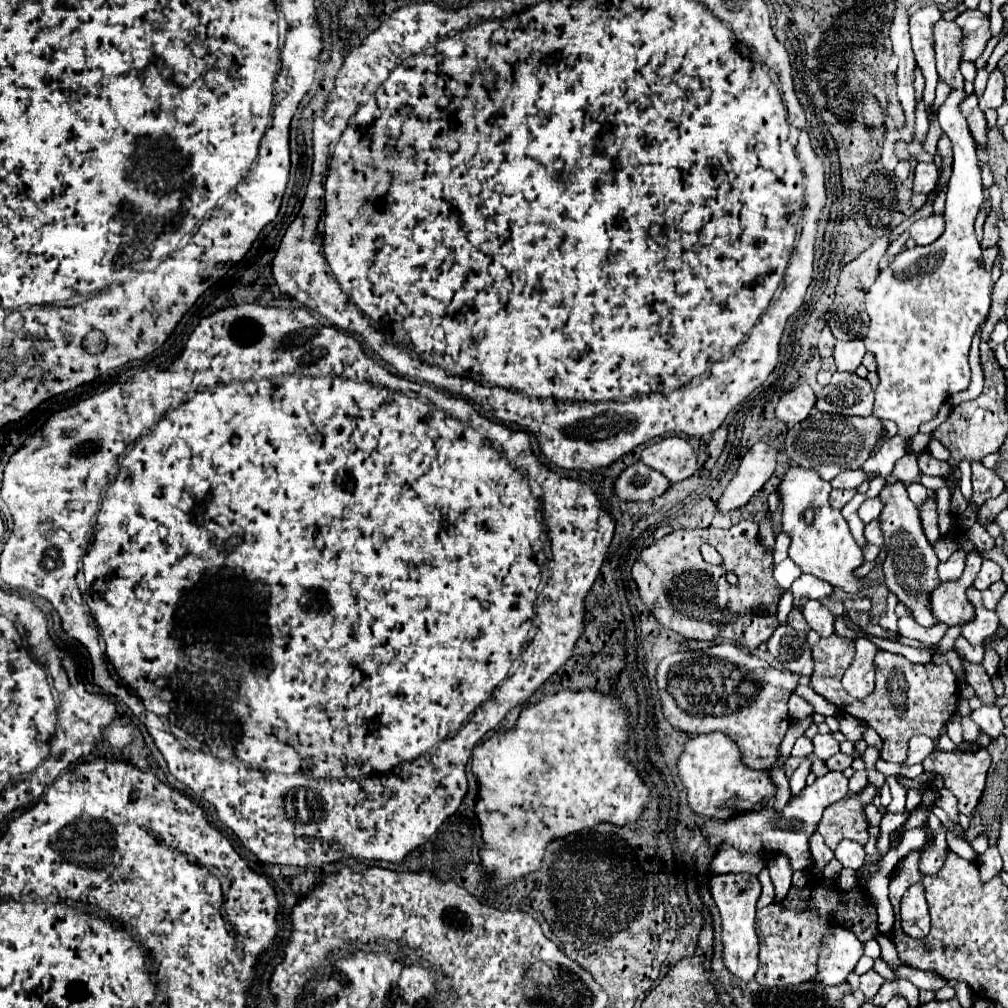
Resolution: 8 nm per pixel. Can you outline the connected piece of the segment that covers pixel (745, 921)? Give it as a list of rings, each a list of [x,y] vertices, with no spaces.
[[[716,874],[708,882],[710,894],[722,916],[724,962],[728,970],[744,982],[754,980],[758,968],[758,934],[756,934],[756,902],[760,898],[760,882],[754,874]]]

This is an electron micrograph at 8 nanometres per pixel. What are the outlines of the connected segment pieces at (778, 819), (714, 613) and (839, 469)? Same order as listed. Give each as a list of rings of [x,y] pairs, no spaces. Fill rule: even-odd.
[[[828,772],[826,776],[816,778],[816,782],[812,786],[806,786],[798,798],[790,800],[786,804],[784,812],[776,812],[774,808],[766,806],[760,812],[744,812],[722,824],[710,822],[706,826],[706,832],[708,832],[708,836],[720,836],[722,846],[730,844],[730,846],[736,846],[750,854],[764,854],[766,858],[770,858],[774,854],[786,854],[792,862],[792,870],[806,870],[808,862],[810,862],[808,840],[816,832],[822,812],[830,804],[842,800],[846,794],[848,794],[848,778],[842,772]]]
[[[740,520],[728,530],[720,528],[704,528],[704,530],[674,530],[672,534],[656,540],[652,546],[644,548],[632,566],[632,576],[638,584],[642,602],[652,610],[654,618],[662,622],[666,628],[682,634],[684,638],[706,640],[706,642],[734,642],[744,646],[746,650],[758,648],[766,642],[778,626],[778,602],[780,602],[780,588],[772,576],[774,560],[772,550],[766,550],[758,540],[758,522],[754,520]],[[710,544],[722,556],[722,566],[712,566],[704,562],[700,554],[700,546]],[[734,572],[738,584],[730,584],[726,574]]]
[[[812,412],[804,422],[792,424],[786,434],[786,454],[802,468],[816,470],[824,480],[832,480],[838,474],[854,468],[862,468],[874,450],[880,434],[882,420],[872,416],[840,416],[826,412]]]

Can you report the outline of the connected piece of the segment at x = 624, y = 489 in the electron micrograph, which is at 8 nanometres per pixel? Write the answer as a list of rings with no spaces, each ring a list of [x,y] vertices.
[[[642,462],[628,466],[614,484],[620,500],[652,500],[670,488],[670,480]]]

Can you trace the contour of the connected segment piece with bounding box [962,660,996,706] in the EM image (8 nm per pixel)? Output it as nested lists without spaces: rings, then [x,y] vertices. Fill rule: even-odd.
[[[962,660],[964,672],[966,672],[966,682],[976,690],[976,696],[982,700],[982,704],[986,706],[994,706],[996,694],[992,690],[992,682],[988,678],[988,674],[984,672],[982,664],[970,664],[966,660]]]

